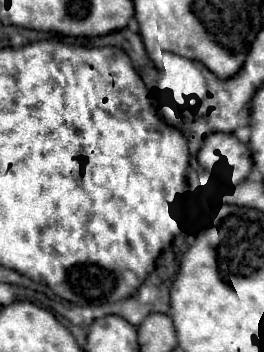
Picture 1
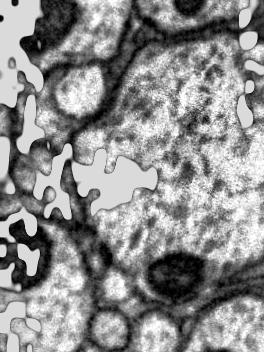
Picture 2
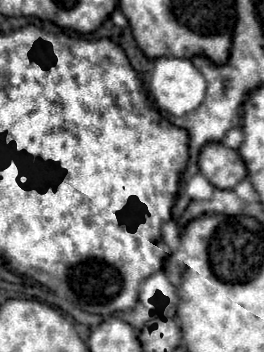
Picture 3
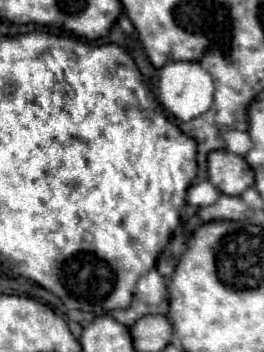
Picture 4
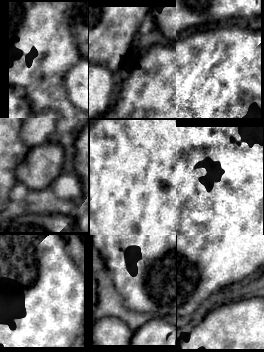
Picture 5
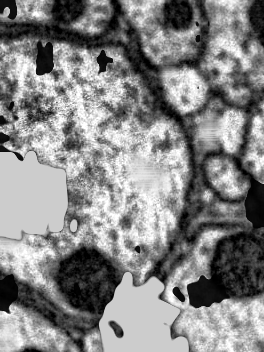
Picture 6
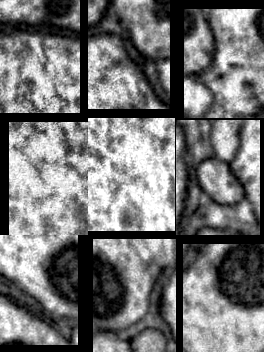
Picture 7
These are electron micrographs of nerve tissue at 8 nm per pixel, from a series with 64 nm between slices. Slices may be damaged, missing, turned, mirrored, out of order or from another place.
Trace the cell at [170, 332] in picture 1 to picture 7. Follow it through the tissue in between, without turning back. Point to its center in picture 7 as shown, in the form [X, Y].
[148, 346]

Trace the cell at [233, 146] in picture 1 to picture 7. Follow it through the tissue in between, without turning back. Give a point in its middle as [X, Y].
[215, 178]

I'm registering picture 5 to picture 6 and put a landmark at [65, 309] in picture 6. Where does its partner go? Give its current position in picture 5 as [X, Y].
[192, 311]

